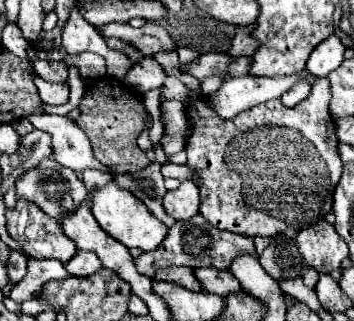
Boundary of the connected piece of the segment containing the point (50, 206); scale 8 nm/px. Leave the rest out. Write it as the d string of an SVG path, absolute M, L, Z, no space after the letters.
M42 158L36 168L30 168L16 180L16 196L34 202L44 214L48 214L54 220L60 220L88 198L88 190L74 170L60 166L54 158Z

